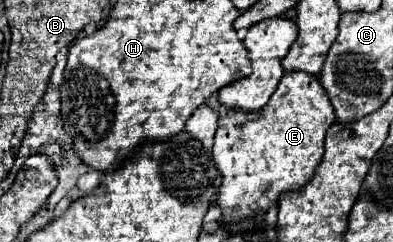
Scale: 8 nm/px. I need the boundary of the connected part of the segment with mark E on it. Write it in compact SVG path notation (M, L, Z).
M285 73L269 103L261 111L233 111L219 117L213 143L213 161L223 175L219 207L225 225L241 217L267 211L283 191L295 191L313 177L323 157L323 139L335 123L335 111L315 75Z

